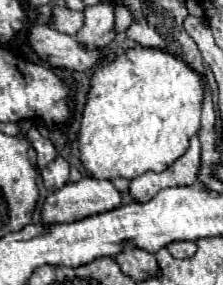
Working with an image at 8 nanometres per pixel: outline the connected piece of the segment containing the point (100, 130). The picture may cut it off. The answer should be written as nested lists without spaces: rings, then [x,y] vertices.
[[[130,47],[106,65],[98,65],[90,79],[90,91],[78,131],[78,149],[84,167],[94,179],[134,179],[146,171],[162,173],[188,149],[190,137],[200,131],[204,101],[204,77],[170,51],[154,47]]]

